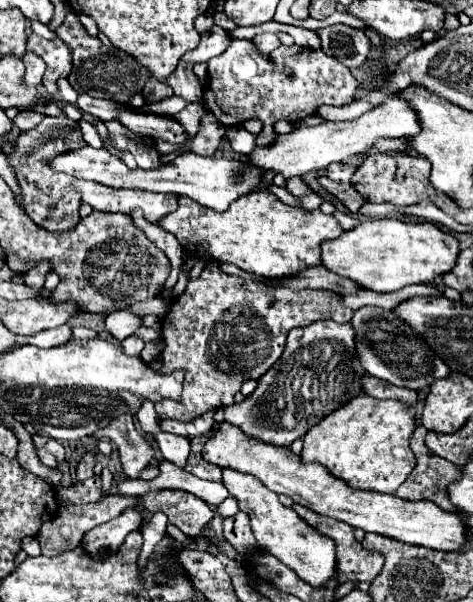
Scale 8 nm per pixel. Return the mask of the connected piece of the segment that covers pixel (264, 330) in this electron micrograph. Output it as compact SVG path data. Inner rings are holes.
M209 263L199 279L189 281L183 295L173 299L169 315L161 323L161 339L165 343L161 351L161 369L159 373L173 373L177 369L185 371L183 393L179 401L161 399L155 405L159 421L175 419L181 423L189 423L207 411L233 405L235 393L241 389L243 381L259 379L267 369L281 357L287 333L295 327L307 327L321 319L331 319L337 323L349 323L353 317L353 309L343 303L343 295L335 291L301 291L295 293L285 287L265 287L263 283L255 283L245 277L227 275L219 269L219 263Z

